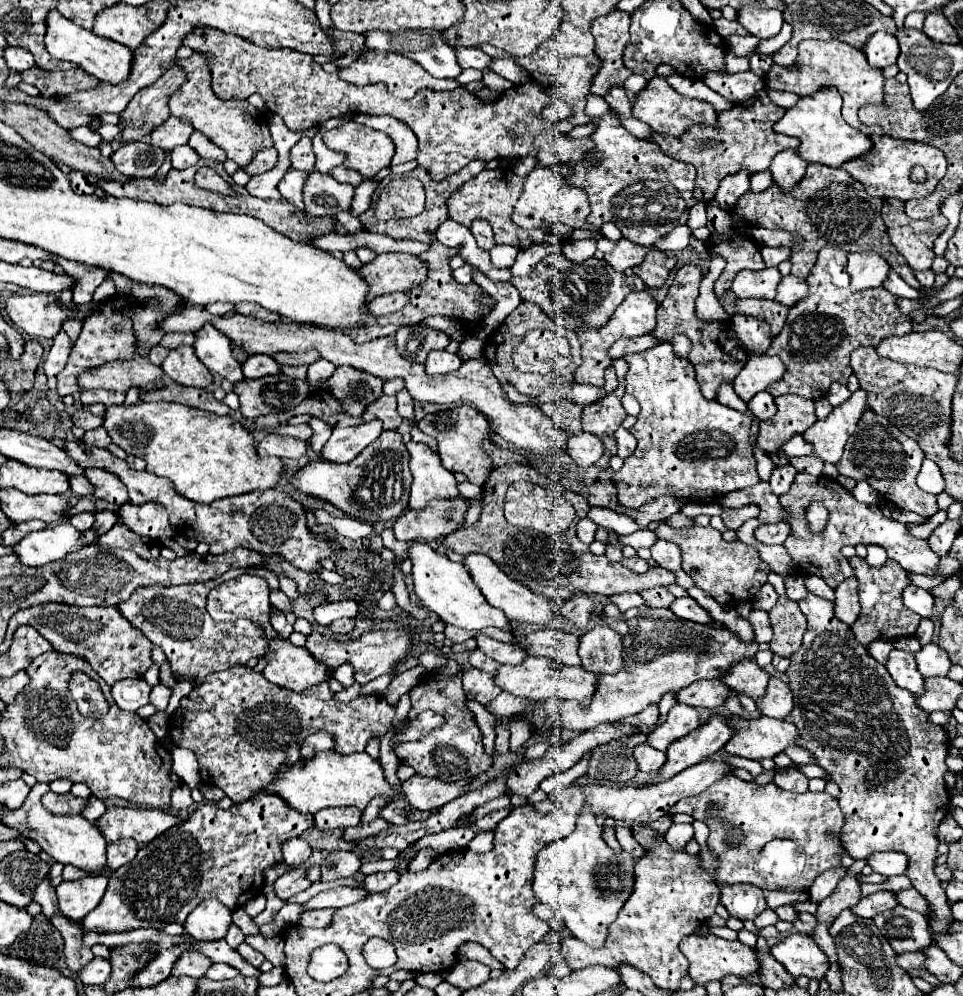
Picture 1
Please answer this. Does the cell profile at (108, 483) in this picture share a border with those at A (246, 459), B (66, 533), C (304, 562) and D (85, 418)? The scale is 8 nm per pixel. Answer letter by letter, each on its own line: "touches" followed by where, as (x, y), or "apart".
A: apart
B: apart
C: touches (116, 476)
D: apart

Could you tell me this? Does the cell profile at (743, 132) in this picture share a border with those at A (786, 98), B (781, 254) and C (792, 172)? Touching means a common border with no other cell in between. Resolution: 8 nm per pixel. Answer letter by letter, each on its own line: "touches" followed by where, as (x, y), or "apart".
A: touches (773, 100)
B: apart
C: touches (780, 152)

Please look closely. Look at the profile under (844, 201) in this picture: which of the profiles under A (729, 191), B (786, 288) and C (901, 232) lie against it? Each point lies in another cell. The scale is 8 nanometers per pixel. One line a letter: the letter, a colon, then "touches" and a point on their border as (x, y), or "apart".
A: touches (737, 200)
B: touches (797, 276)
C: touches (892, 242)

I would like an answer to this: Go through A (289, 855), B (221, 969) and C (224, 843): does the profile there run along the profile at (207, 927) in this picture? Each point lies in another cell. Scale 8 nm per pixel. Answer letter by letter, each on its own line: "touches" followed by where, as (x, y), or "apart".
A: apart
B: apart
C: touches (205, 900)

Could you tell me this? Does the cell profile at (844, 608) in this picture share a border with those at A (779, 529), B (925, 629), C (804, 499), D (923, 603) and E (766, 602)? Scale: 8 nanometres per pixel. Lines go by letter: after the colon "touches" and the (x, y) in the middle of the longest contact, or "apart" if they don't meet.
A: apart
B: apart
C: touches (842, 581)
D: apart
E: apart

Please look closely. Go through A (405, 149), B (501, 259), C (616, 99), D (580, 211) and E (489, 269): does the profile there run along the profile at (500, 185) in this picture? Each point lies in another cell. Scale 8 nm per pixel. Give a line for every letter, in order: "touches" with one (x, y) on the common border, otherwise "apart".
A: apart
B: touches (508, 244)
C: apart
D: touches (513, 208)
E: touches (459, 222)

